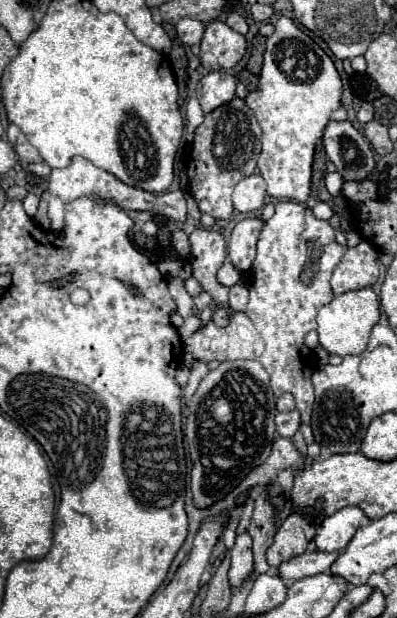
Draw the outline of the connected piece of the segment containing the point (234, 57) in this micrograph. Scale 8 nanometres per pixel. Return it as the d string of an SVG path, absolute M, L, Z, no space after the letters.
M213 20L201 40L199 62L207 70L229 70L243 58L247 50L245 36L231 30L225 22Z

